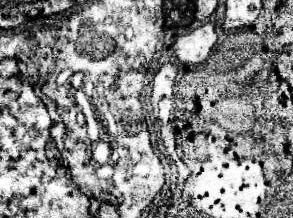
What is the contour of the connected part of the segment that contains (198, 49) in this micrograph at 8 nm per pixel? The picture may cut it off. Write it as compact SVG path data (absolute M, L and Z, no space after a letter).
M210 22L210 24L204 24L200 28L192 30L190 34L178 36L176 42L174 42L174 52L176 52L176 56L182 64L184 62L200 64L210 56L216 40L218 40L216 24Z

